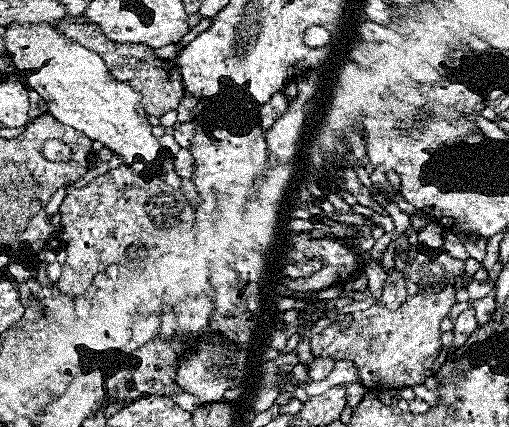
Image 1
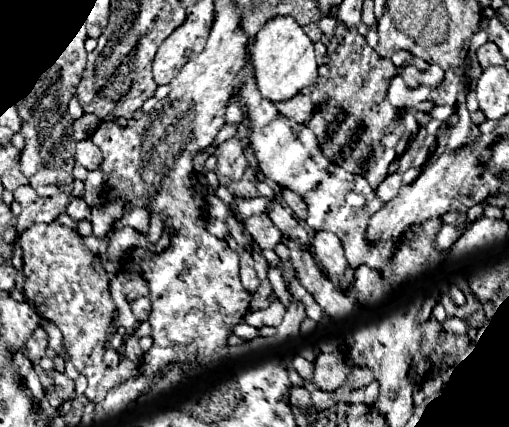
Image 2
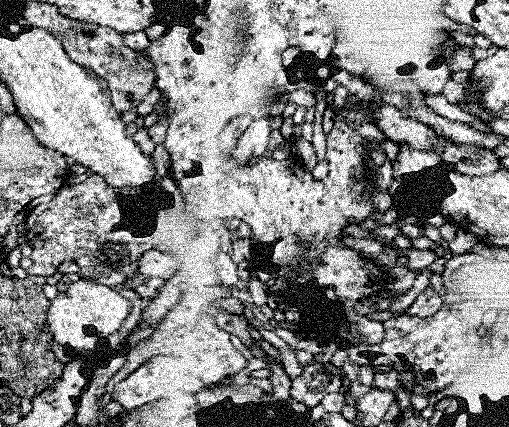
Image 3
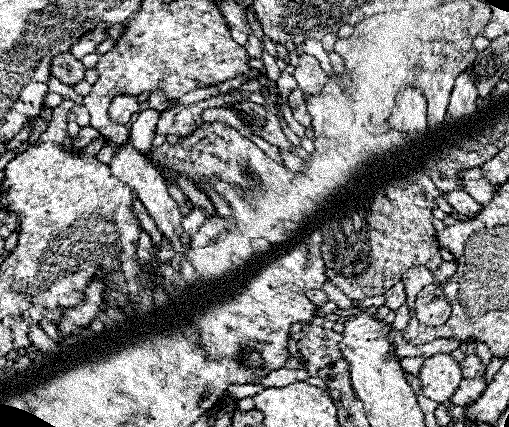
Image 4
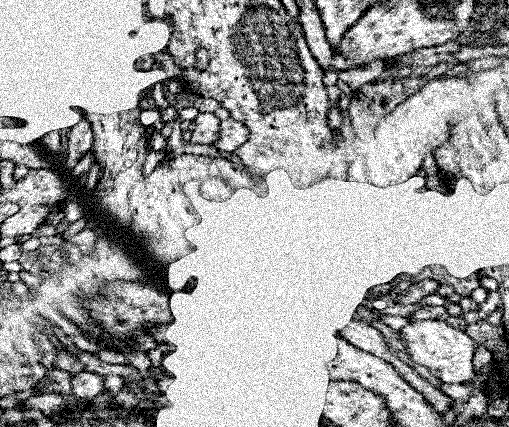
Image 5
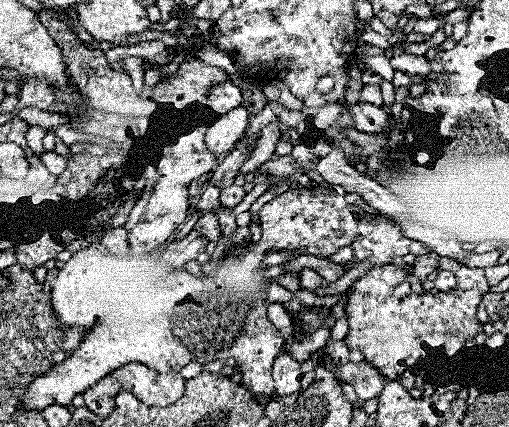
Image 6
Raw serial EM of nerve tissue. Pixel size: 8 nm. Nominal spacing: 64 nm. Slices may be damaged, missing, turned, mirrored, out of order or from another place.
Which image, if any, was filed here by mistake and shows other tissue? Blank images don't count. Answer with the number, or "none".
none

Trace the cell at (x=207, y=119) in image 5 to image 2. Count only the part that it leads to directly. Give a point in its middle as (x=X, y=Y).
(x=331, y=256)

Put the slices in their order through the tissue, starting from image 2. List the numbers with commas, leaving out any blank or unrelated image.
2, 6, 4, 1, 3, 5

